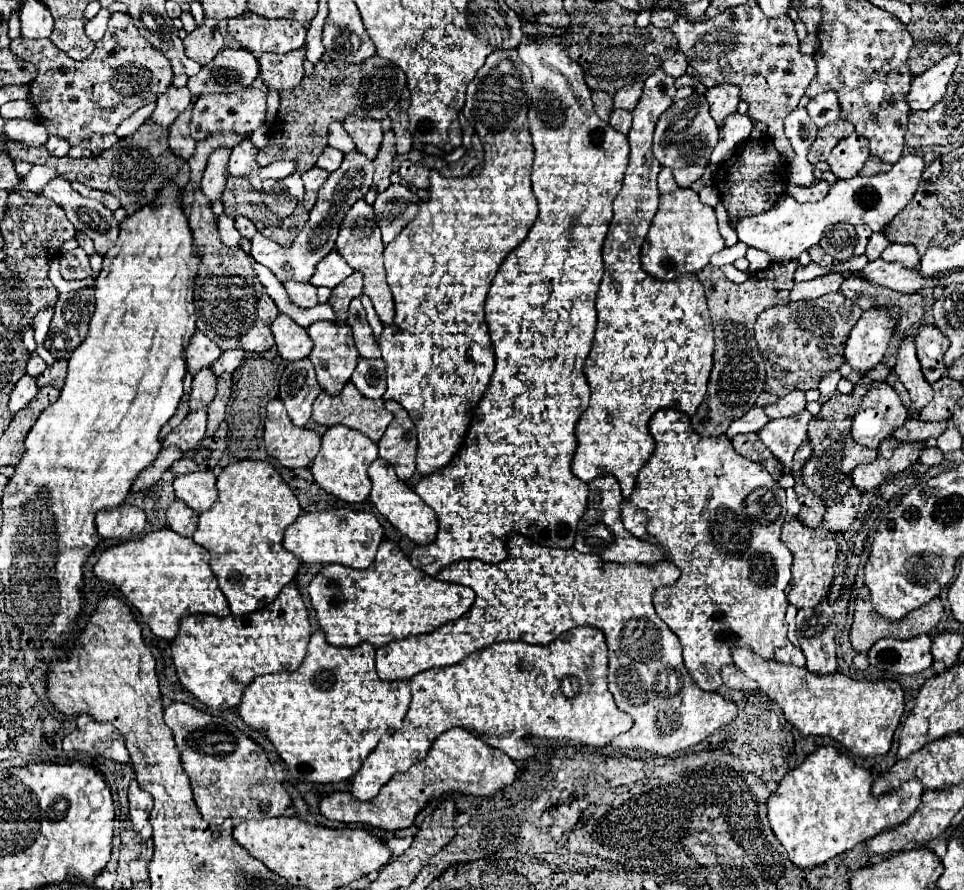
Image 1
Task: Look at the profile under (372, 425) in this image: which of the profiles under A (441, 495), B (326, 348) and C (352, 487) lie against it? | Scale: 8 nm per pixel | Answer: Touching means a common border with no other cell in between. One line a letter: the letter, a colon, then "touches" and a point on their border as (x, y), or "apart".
A: apart
B: touches (337, 393)
C: touches (355, 429)

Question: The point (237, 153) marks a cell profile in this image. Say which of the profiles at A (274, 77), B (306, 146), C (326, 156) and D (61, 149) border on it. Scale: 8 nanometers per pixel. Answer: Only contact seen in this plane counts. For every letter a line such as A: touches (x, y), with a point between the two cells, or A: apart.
A: apart
B: touches (256, 160)
C: apart
D: apart

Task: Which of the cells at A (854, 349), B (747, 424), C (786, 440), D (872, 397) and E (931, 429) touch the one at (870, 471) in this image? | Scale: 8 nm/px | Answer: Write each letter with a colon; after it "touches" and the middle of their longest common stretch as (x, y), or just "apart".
A: apart
B: apart
C: apart
D: touches (883, 439)
E: touches (907, 440)

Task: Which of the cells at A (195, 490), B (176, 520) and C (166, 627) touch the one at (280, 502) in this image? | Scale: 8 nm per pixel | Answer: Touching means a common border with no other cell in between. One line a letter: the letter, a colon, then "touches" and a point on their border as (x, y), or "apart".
A: touches (216, 498)
B: touches (196, 524)
C: touches (213, 573)

